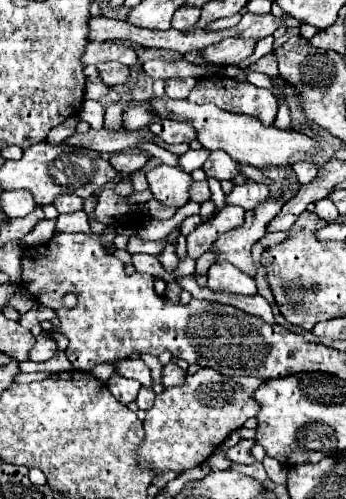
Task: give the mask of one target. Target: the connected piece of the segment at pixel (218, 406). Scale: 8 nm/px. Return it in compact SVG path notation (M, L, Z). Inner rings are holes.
M199 368L195 374L187 374L183 384L157 394L153 406L147 410L143 422L145 442L139 450L139 460L149 462L155 472L173 470L177 474L203 464L225 442L231 430L239 430L247 418L257 416L259 404L251 394L259 384L263 384L259 378L227 378L211 368Z

